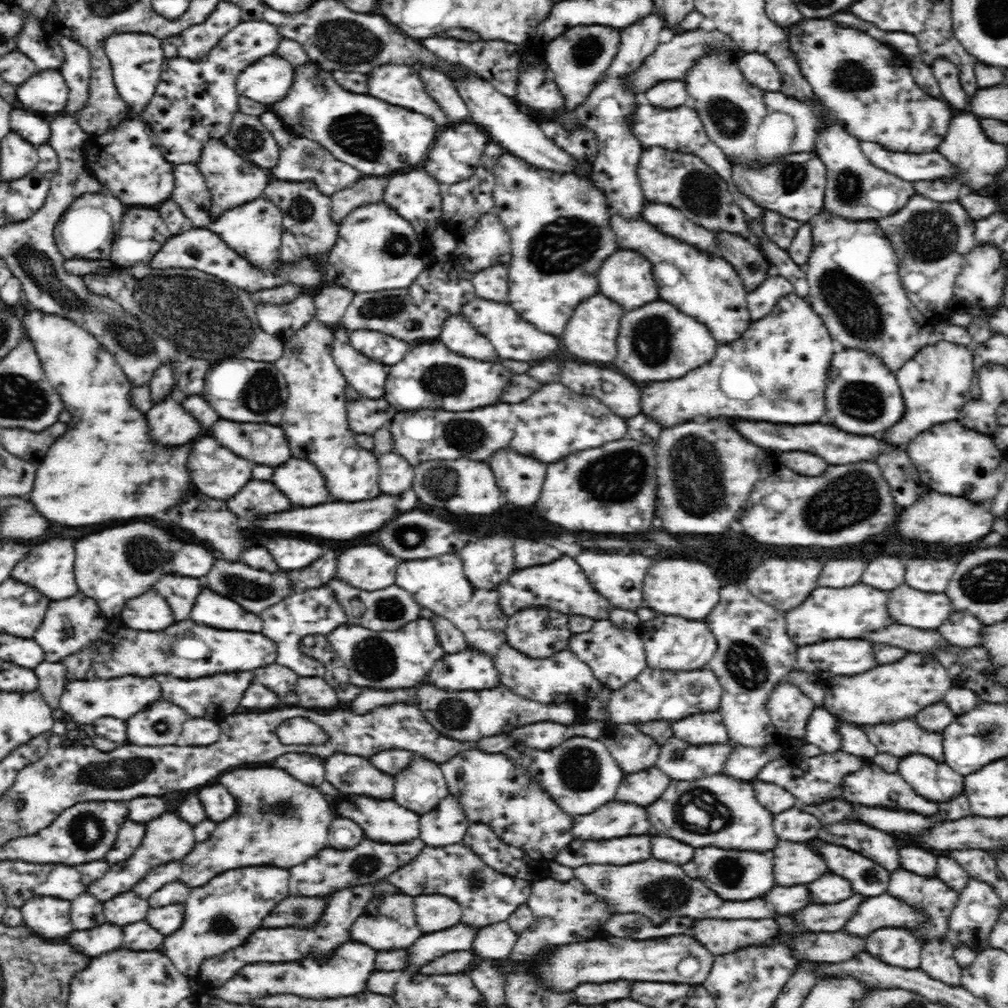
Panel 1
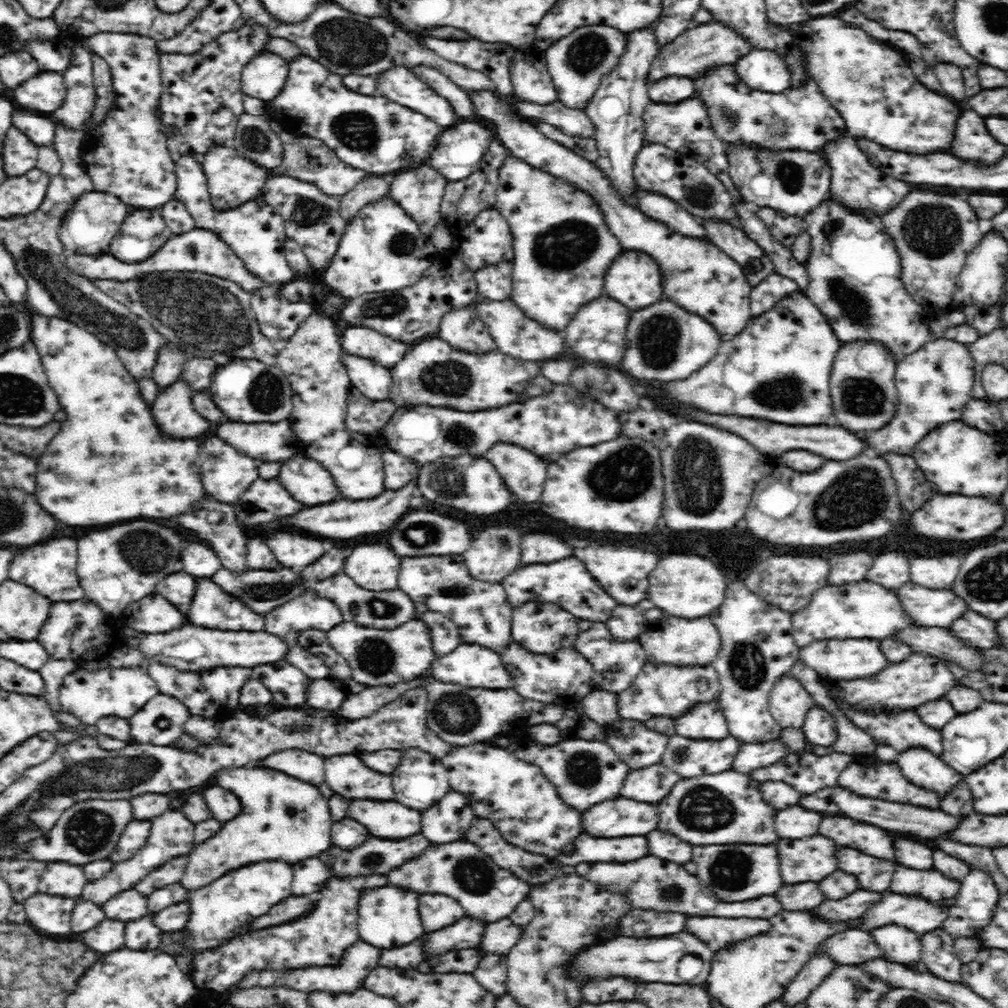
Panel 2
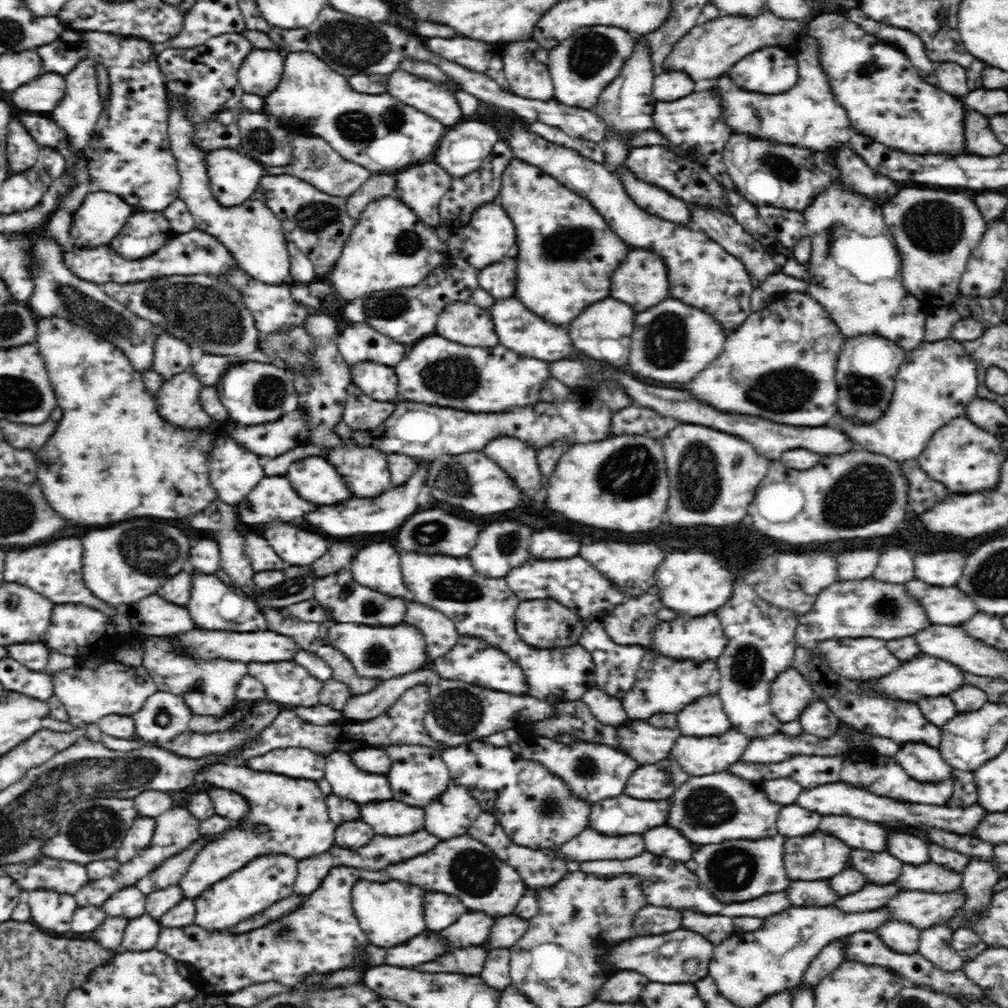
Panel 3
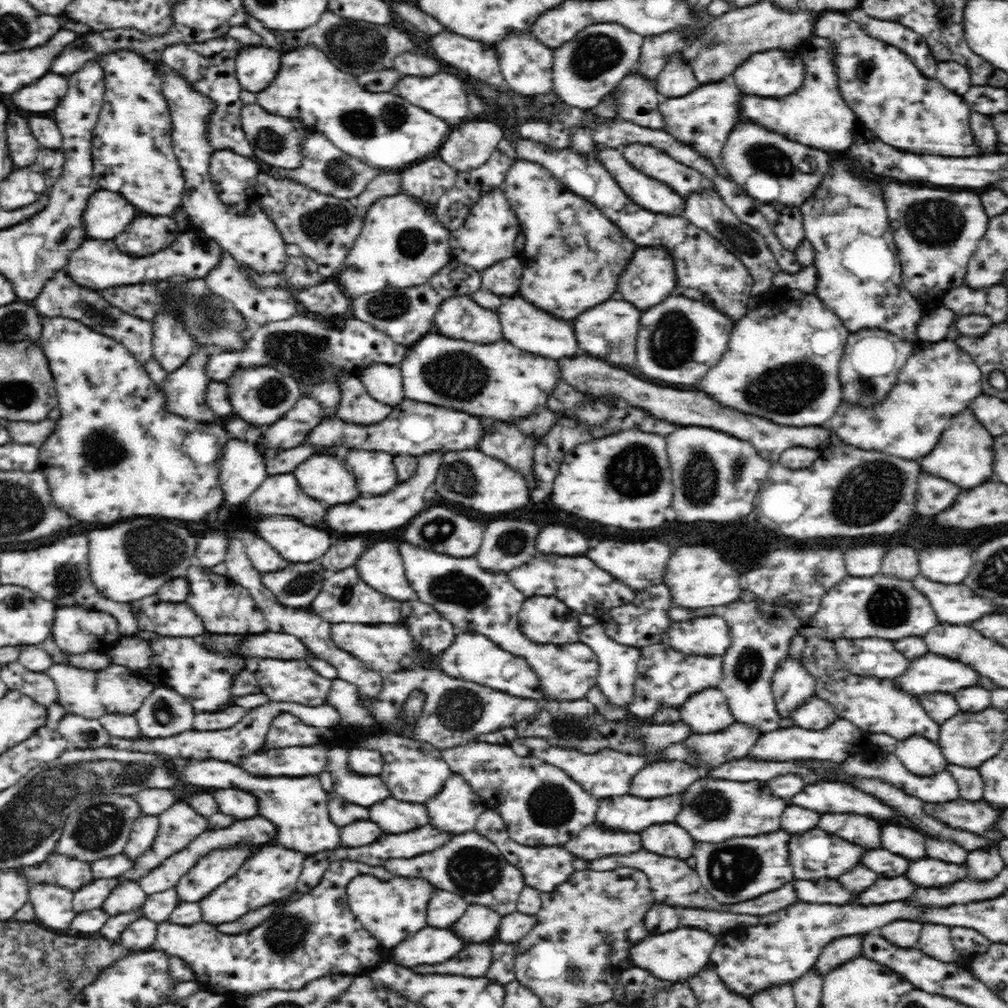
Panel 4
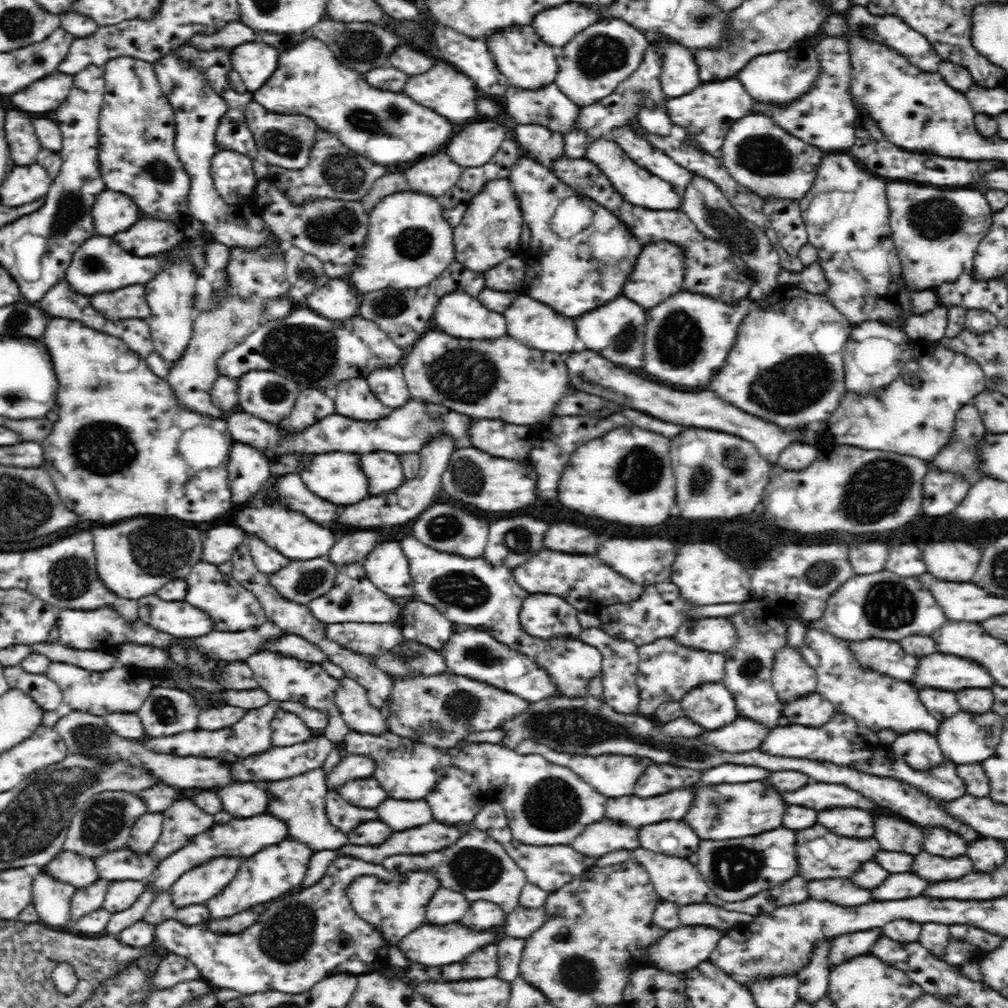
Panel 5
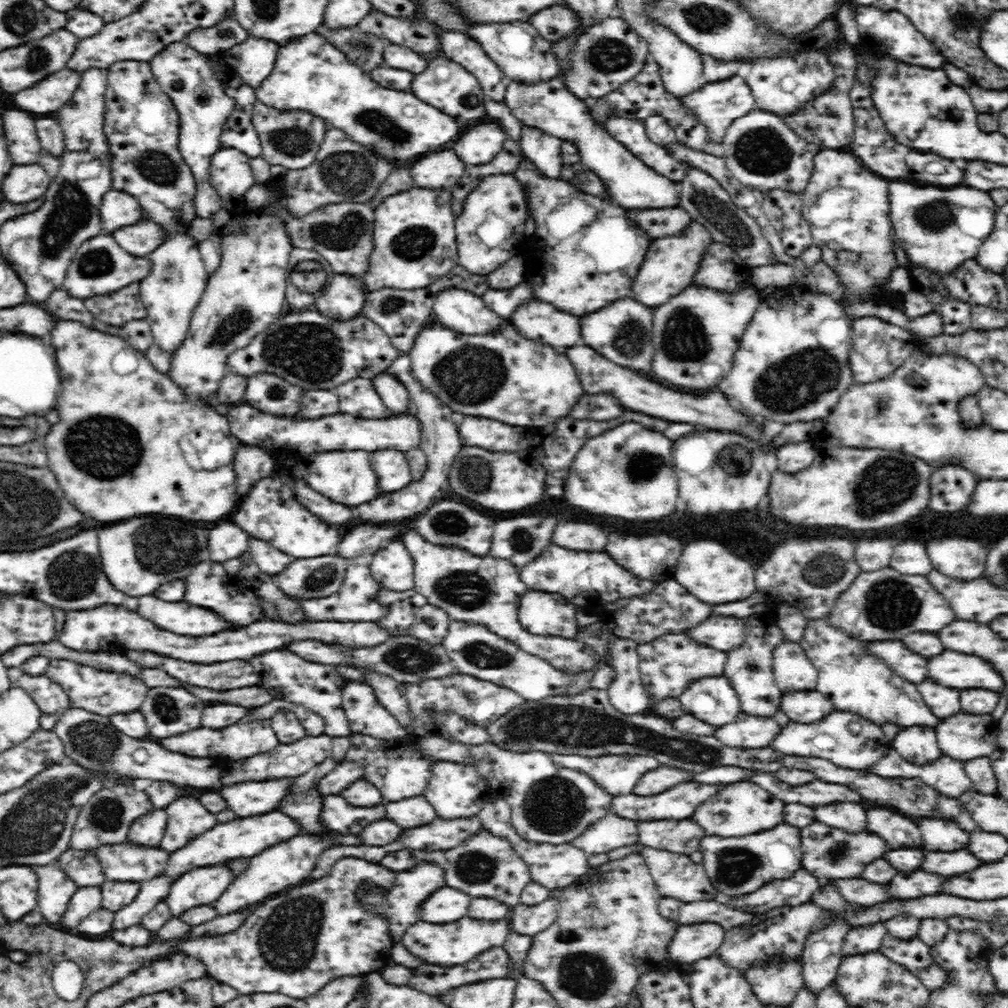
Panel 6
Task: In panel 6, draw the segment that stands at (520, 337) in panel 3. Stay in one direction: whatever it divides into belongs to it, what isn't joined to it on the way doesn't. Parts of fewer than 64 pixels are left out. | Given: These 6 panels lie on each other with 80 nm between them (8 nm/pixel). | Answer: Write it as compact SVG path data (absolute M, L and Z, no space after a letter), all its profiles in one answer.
M528 300L528 302L520 304L520 308L516 308L514 311L508 321L527 339L534 338L544 346L548 344L554 348L570 348L570 346L578 346L578 342L584 342L580 336L580 318L566 314L566 312L560 312L552 304Z

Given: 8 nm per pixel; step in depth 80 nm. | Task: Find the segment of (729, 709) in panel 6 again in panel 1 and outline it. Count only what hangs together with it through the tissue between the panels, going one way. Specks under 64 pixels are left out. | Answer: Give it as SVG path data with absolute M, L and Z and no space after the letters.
M703 711L671 724L673 737L693 746L731 746L719 711Z

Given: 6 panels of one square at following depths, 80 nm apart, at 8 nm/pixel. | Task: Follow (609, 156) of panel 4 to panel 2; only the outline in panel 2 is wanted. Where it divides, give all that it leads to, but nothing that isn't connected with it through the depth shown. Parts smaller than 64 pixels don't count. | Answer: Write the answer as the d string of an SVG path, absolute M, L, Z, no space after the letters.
M639 190L635 192L637 207L655 221L663 222L672 232L693 236L697 239L708 240L706 229L696 219L682 210L677 202L661 194Z

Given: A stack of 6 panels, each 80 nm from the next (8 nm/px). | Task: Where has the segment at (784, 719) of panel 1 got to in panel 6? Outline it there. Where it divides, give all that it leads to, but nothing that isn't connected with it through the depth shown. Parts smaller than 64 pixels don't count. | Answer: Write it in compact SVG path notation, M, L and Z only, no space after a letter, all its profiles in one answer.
M785 640L775 647L773 673L782 694L816 688L818 670L798 643Z

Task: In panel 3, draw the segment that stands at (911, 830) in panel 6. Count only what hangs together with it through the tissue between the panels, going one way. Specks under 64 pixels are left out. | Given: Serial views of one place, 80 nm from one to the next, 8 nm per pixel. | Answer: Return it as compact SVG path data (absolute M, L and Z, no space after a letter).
M892 832L888 836L888 852L906 864L918 866L918 862L930 862L928 844L916 836L902 832Z

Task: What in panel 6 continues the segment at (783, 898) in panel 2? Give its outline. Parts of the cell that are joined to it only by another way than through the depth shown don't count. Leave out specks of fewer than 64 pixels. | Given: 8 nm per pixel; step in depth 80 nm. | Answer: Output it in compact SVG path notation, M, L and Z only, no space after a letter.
M860 877L856 879L838 879L836 882L836 889L840 891L842 898L845 898L847 903L869 907L876 904L876 902L884 902L888 899L888 895L884 891L884 885L873 884L862 880Z

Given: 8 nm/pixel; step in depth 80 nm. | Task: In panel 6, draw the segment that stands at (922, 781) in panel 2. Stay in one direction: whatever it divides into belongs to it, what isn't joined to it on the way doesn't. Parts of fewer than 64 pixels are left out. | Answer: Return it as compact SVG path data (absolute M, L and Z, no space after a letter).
M911 726L901 730L892 741L899 756L917 766L926 766L942 758L934 727Z

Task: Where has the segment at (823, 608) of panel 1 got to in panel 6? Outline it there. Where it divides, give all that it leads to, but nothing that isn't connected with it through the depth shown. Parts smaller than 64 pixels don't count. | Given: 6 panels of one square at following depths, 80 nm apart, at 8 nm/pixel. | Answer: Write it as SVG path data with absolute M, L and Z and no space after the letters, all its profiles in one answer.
M888 566L884 570L861 572L848 589L834 602L826 619L846 635L866 642L900 641L911 632L936 633L948 626L954 618L949 601L920 575L900 574Z

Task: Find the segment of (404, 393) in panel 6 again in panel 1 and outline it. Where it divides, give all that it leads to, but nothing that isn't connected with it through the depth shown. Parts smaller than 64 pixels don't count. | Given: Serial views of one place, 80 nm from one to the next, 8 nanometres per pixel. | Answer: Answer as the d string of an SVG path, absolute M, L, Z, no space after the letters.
M348 330L334 331L332 353L334 363L341 370L347 384L363 397L376 400L383 398L387 367L355 350L349 344Z

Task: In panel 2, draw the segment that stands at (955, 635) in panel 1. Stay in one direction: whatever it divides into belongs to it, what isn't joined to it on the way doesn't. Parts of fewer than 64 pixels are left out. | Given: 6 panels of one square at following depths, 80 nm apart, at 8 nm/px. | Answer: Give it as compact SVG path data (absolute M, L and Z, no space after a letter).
M968 610L964 616L957 618L952 625L946 629L962 639L971 647L980 650L994 648L998 644L998 633L996 633L996 621L990 620L973 610Z

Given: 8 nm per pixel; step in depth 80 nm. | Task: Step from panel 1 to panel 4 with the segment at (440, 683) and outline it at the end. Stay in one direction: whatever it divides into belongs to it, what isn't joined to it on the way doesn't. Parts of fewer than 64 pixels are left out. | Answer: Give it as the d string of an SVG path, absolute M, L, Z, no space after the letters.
M472 631L457 632L454 642L440 655L439 666L442 672L452 678L474 681L494 690L502 690L503 693L514 694L515 697L544 699L542 686L538 684L538 678L530 670L526 660L512 656L506 650L500 650L485 634Z

